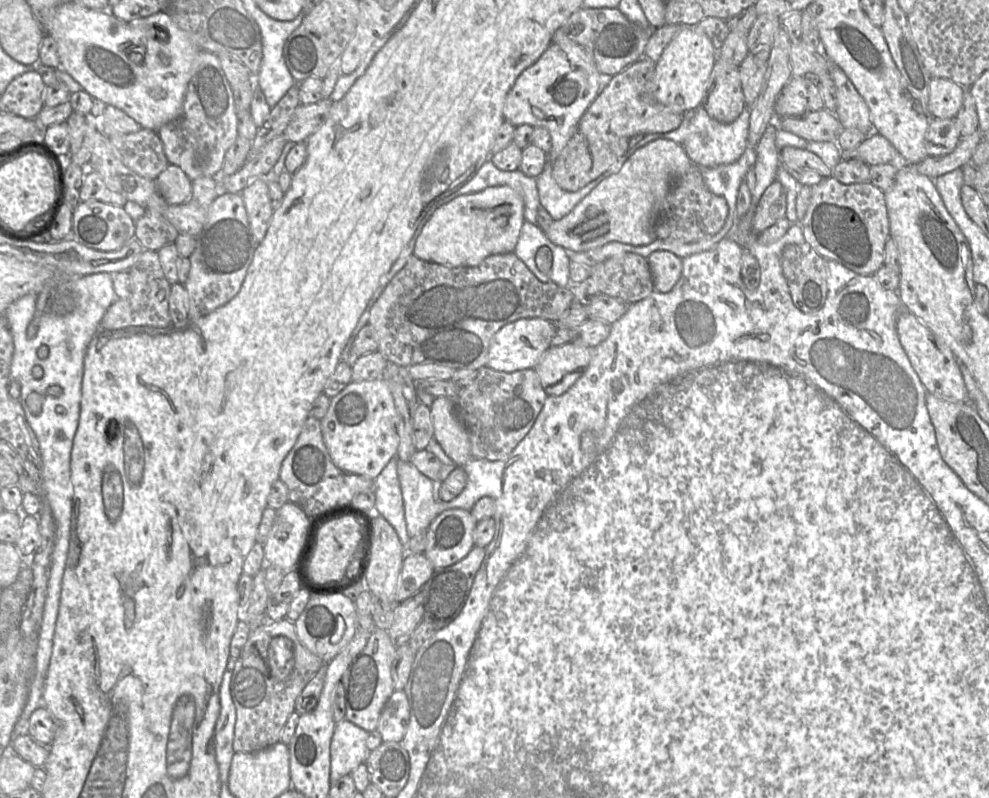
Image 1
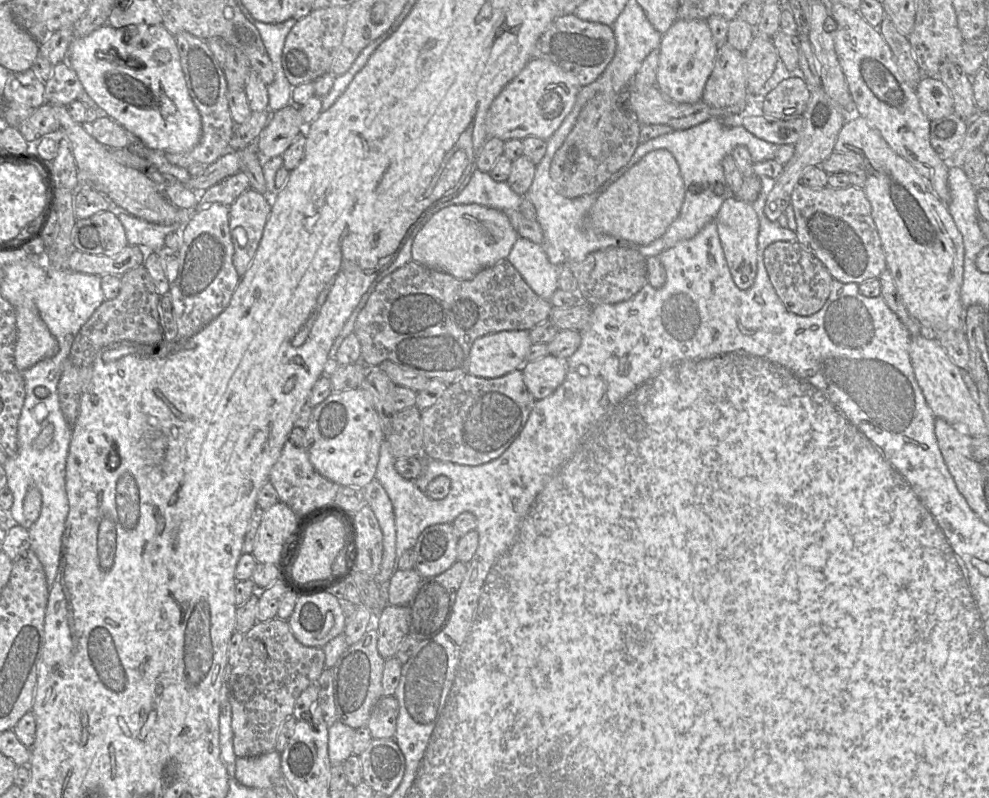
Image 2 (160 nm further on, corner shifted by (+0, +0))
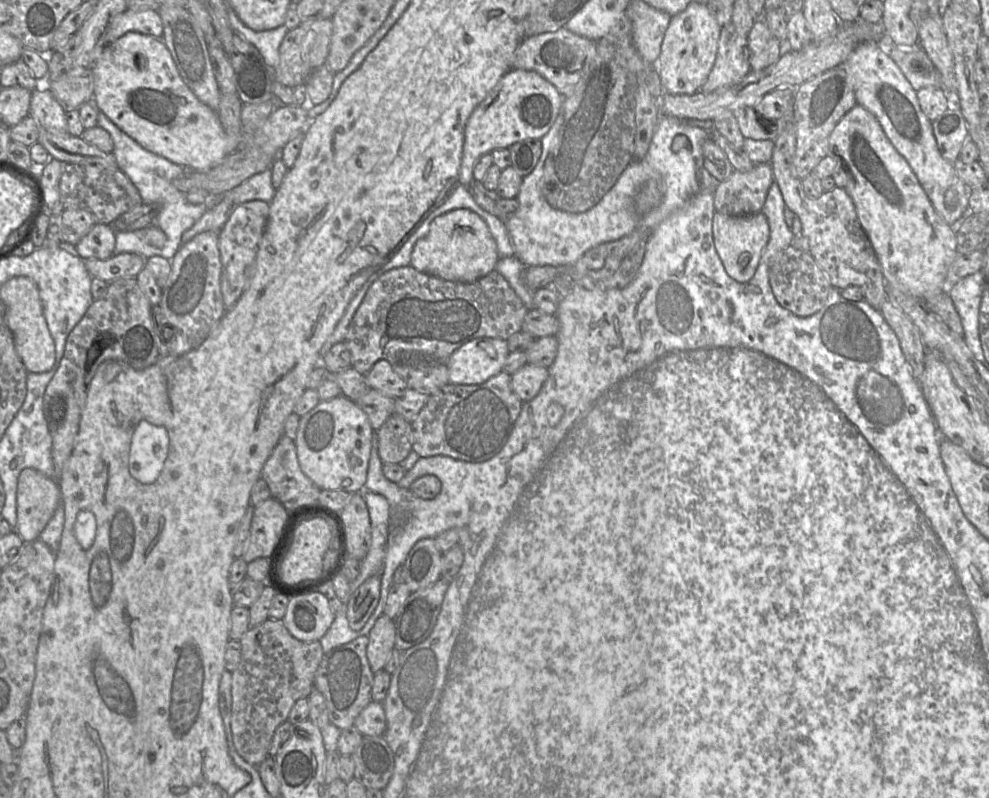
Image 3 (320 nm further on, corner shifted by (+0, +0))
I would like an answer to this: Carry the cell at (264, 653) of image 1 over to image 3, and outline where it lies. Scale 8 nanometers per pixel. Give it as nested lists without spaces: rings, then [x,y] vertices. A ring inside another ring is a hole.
[[[269,618],[252,626],[239,641],[242,646],[241,660],[232,672],[232,737],[238,754],[258,767],[270,756],[275,730],[287,721],[295,702],[310,695],[324,652],[318,640],[303,642],[296,639],[287,630],[283,619]]]

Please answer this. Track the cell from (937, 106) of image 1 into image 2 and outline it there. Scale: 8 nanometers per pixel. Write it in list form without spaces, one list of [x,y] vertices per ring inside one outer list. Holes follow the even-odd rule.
[[[923,77],[915,87],[920,108],[930,120],[954,113],[954,102],[947,86],[938,77]]]

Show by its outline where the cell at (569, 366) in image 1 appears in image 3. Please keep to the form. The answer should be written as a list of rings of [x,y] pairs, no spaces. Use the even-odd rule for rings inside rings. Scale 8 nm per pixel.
[[[526,364],[512,374],[511,387],[522,402],[528,402],[539,394],[548,377],[548,368]]]

